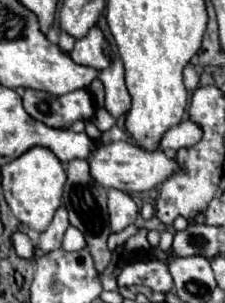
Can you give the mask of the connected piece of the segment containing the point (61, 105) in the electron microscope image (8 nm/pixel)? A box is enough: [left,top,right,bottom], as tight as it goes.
[23,90,95,128]

